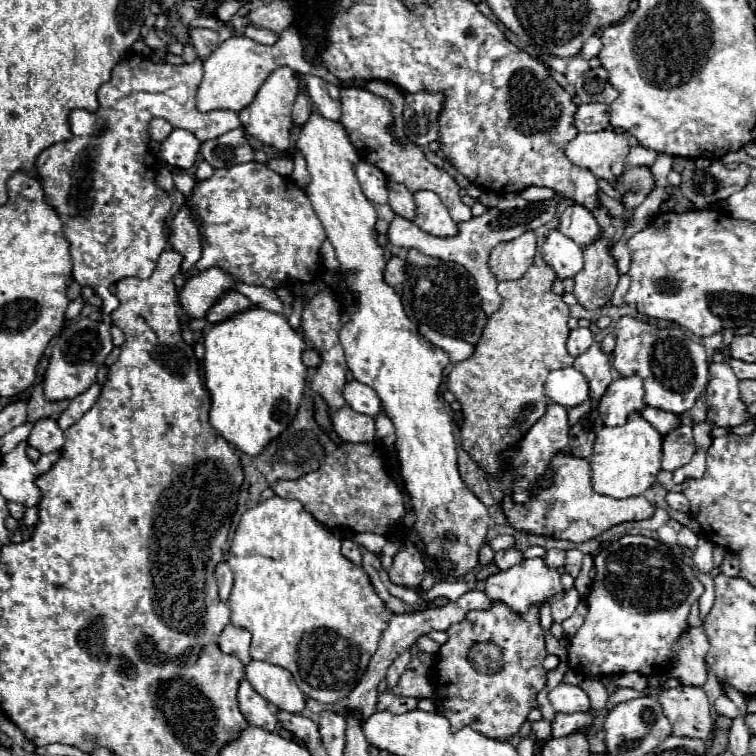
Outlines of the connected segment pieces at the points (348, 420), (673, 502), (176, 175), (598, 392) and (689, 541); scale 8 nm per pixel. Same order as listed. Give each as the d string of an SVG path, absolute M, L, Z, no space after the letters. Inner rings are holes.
M349 405L337 409L331 417L333 429L343 441L349 443L369 443L375 439L375 419L353 411Z
M669 491L665 499L667 499L667 505L669 505L671 509L689 511L689 501L687 501L687 497L683 497L683 493L673 493L673 491Z
M173 169L173 179L175 179L175 187L177 187L185 197L191 195L191 191L193 191L193 187L195 187L195 183L197 183L187 171L177 171L177 169Z
M593 343L585 353L581 353L575 359L575 369L579 369L589 383L589 397L591 399L601 399L605 389L611 385L613 381L613 369L611 369L611 361L609 355L605 355L601 351L599 343Z
M681 529L679 531L679 537L677 537L677 543L683 545L683 547L689 547L689 549L695 549L697 547L697 533L693 533L691 529Z

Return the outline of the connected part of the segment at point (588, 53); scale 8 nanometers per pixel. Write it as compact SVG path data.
M591 35L587 41L585 41L585 45L583 45L583 51L581 51L581 55L585 57L585 59L591 59L591 57L597 57L599 55L599 51L601 51L601 39L597 37L597 35Z

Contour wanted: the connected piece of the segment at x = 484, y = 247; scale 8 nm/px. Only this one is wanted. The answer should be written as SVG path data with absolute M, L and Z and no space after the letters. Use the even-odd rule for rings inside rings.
M507 193L507 195L503 195L499 199L497 207L487 209L481 217L471 217L469 221L459 223L459 233L455 237L445 237L445 239L433 237L433 235L421 231L413 221L407 221L407 219L395 215L393 221L389 223L387 239L395 247L405 247L405 249L415 247L415 249L419 249L425 255L439 257L443 261L453 261L457 265L463 265L471 273L475 283L477 283L477 293L481 295L485 315L493 315L501 307L501 295L497 293L497 279L493 277L493 273L489 271L489 265L487 265L491 249L497 243L501 243L501 241L511 241L511 239L523 235L525 231L531 231L531 229L537 229L541 225L547 225L555 217L555 209L557 209L559 199L561 199L561 195L557 195L553 201L529 203L519 193Z

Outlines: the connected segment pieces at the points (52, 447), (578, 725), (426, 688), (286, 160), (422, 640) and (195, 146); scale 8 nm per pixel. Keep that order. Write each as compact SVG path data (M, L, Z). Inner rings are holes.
M39 419L35 423L35 427L31 429L27 443L31 447L39 449L39 453L59 451L61 445L63 445L63 431L59 429L55 419Z
M557 713L551 721L551 737L567 737L567 733L583 733L595 721L593 713Z
M407 669L399 677L399 683L395 685L393 693L395 695L405 695L405 697L417 697L417 699L421 699L421 697L435 697L433 687L429 685L427 677L419 675L417 671L411 671L411 669Z
M279 157L279 159L275 159L275 173L279 173L281 177L289 177L291 171L293 171L291 157Z
M421 635L421 637L417 639L417 647L419 647L421 651L425 651L425 653L431 653L431 655L437 655L437 653L439 653L439 643L435 643L433 639L429 639L427 635Z
M173 129L171 135L161 143L159 159L167 161L173 167L189 169L197 161L201 143L197 137L185 129Z

